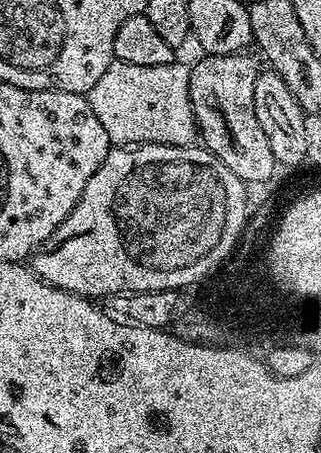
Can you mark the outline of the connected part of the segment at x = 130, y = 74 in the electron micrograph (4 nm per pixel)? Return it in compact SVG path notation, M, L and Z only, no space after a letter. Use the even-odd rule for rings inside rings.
M114 63L108 73L102 75L98 83L86 94L98 123L106 127L109 142L116 147L135 147L145 143L150 145L187 145L197 136L196 116L192 114L190 99L189 66L173 63L162 67L134 67Z

